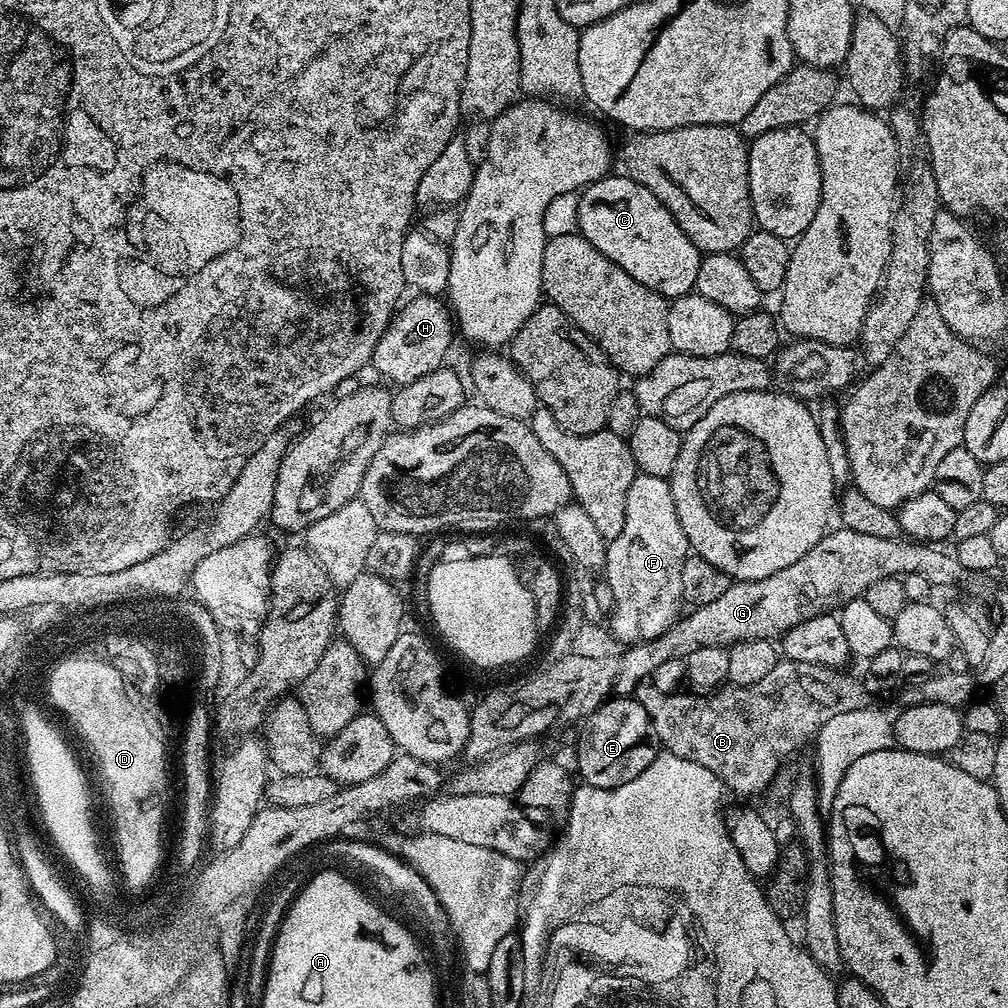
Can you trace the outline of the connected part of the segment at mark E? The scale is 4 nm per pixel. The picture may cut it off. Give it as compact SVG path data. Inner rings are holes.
M616 696L598 706L583 721L584 729L580 737L574 740L576 749L576 769L579 779L590 786L599 788L617 788L630 778L638 778L650 762L659 756L662 749L656 737L650 714L632 696Z

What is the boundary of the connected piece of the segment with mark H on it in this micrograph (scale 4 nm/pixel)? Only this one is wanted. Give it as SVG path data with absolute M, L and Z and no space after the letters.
M416 294L411 298L413 300L408 305L405 303L392 317L378 346L374 346L370 361L371 367L376 367L377 374L389 380L384 382L392 386L409 384L414 382L414 378L422 378L422 374L445 367L447 360L444 359L452 344L452 332L454 336L454 317L441 297Z

